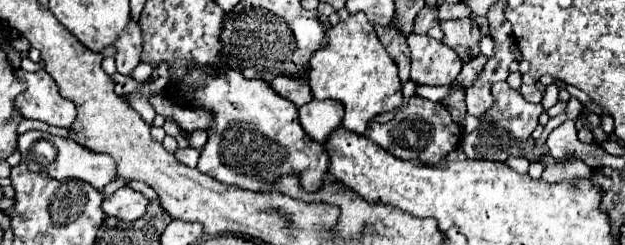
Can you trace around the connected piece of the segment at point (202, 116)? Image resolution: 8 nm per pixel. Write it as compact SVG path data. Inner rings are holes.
M155 95L155 97L149 97L149 103L153 107L159 107L161 113L167 117L167 119L173 119L181 125L183 131L187 133L193 133L197 129L209 129L215 121L215 115L213 111L207 111L207 109L191 109L191 107L179 107L179 105L171 105L167 97L163 95Z

